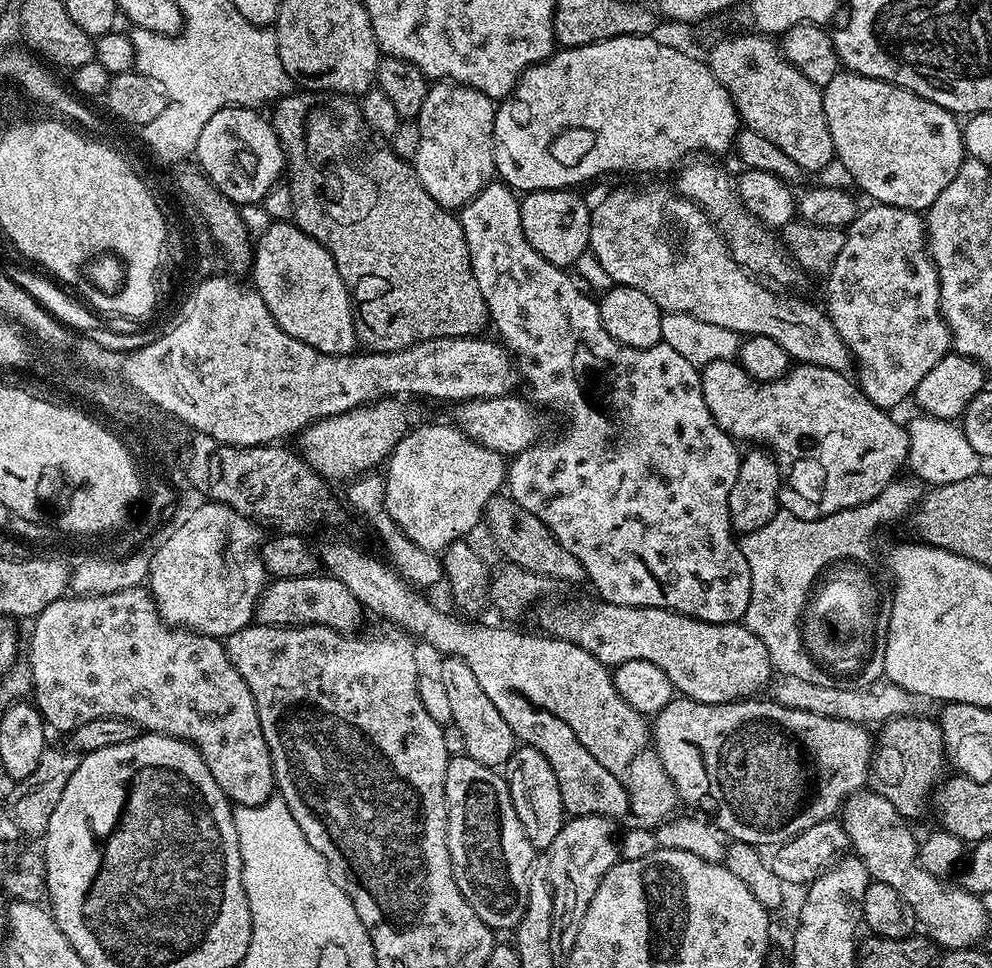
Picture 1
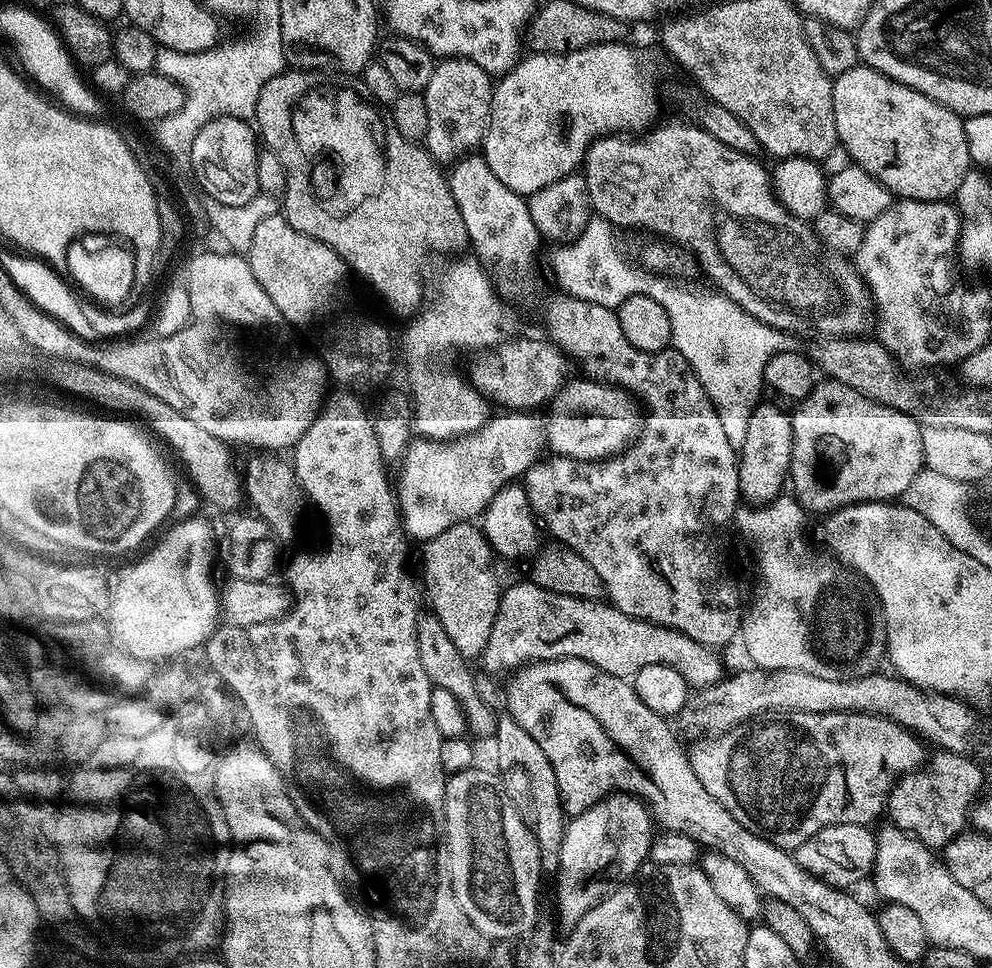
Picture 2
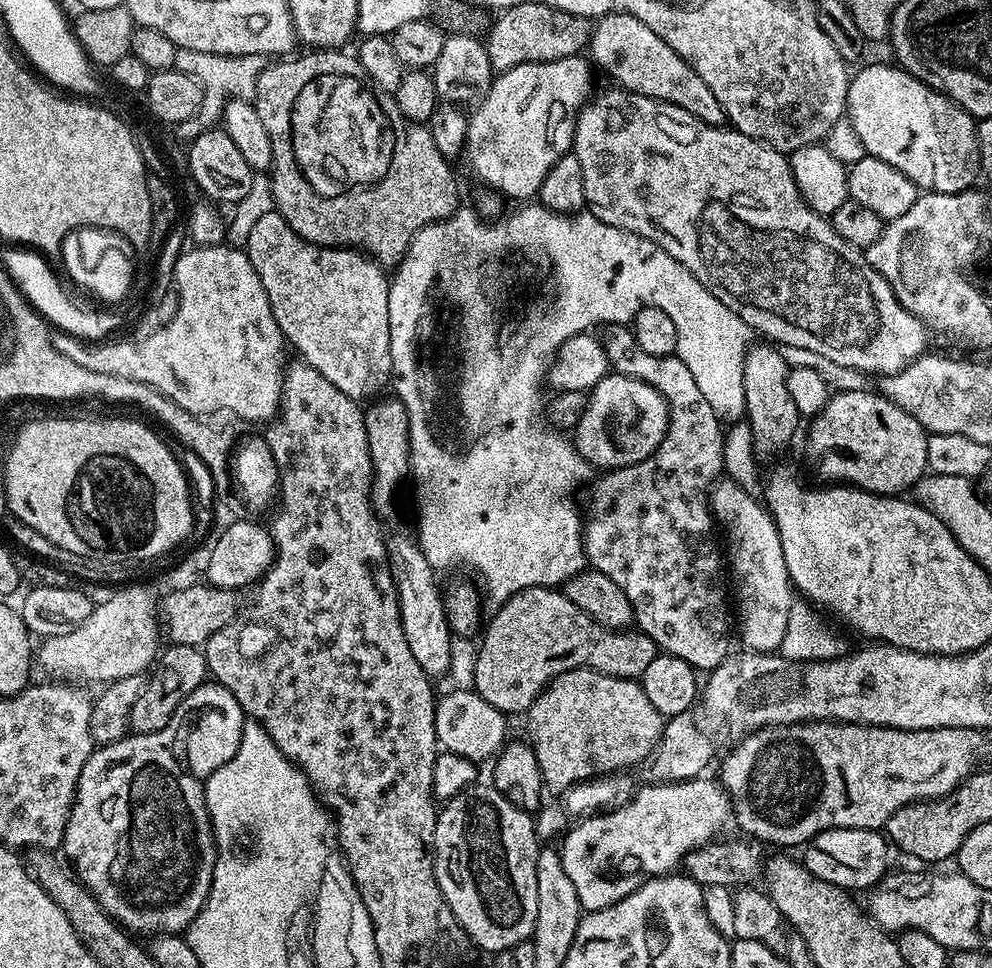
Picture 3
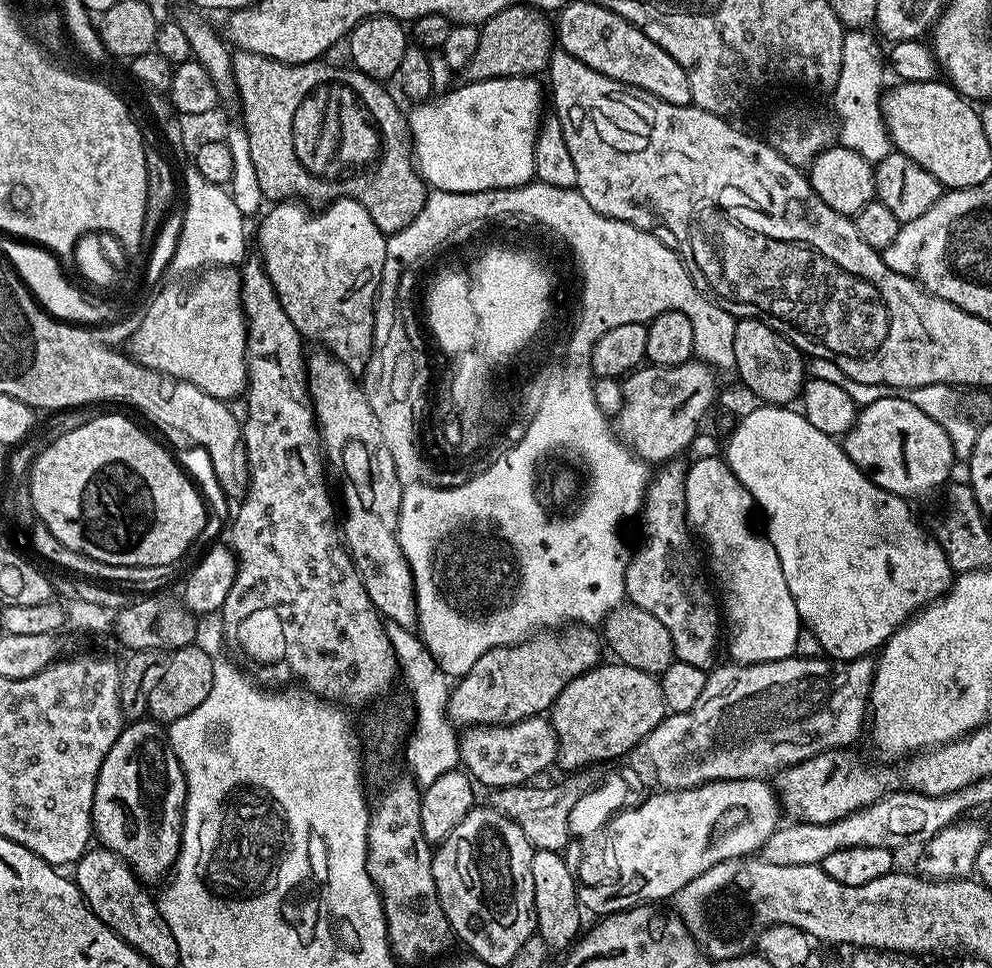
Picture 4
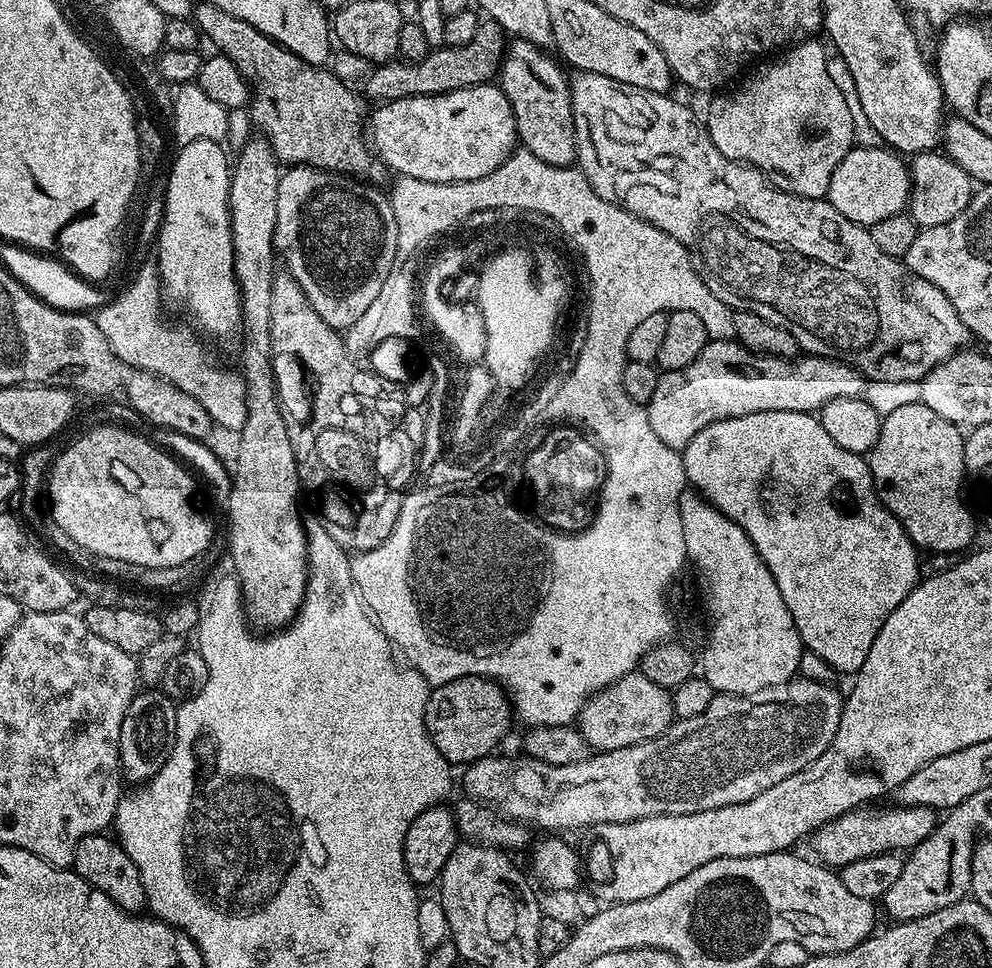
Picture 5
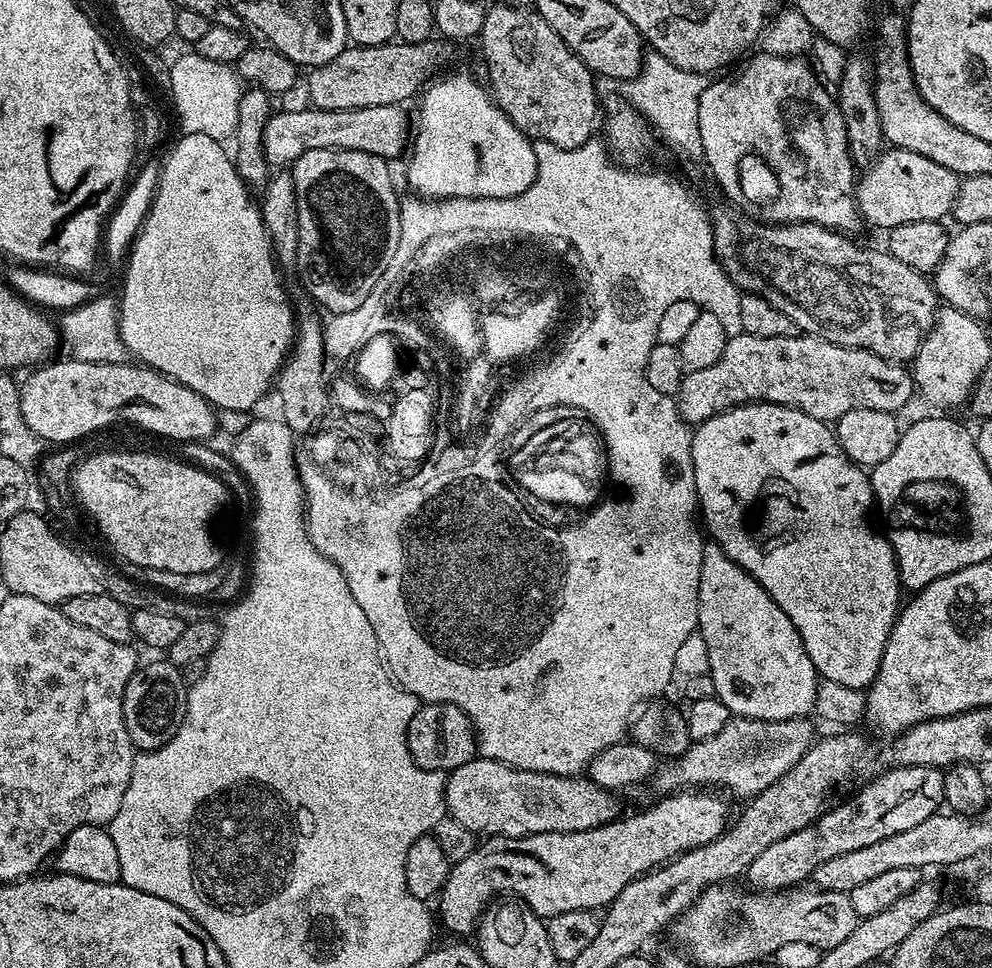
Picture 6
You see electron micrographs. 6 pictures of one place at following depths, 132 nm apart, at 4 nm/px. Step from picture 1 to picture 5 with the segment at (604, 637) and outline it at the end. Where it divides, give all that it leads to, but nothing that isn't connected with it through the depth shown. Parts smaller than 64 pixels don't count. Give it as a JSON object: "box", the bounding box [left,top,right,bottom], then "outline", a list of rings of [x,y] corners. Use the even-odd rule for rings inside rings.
{"box":[424,676,514,766],"outline":[[[467,676],[437,684],[428,693],[424,715],[428,737],[453,766],[467,766],[483,756],[493,755],[507,738],[512,724],[514,709],[507,691],[485,676]]]}

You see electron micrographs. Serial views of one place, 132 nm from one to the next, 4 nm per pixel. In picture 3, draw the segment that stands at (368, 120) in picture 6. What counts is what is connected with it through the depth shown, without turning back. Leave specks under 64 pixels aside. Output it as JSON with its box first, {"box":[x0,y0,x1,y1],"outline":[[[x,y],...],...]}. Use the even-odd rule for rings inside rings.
{"box":[468,55,594,201],"outline":[[[579,55],[554,62],[514,66],[493,79],[488,93],[471,109],[468,116],[468,164],[476,171],[477,178],[484,183],[481,185],[499,190],[505,197],[513,196],[516,200],[527,201],[539,193],[542,178],[546,178],[550,166],[554,166],[558,158],[573,151],[576,114],[588,103],[594,92],[592,72],[594,73],[593,65],[583,55]]]}

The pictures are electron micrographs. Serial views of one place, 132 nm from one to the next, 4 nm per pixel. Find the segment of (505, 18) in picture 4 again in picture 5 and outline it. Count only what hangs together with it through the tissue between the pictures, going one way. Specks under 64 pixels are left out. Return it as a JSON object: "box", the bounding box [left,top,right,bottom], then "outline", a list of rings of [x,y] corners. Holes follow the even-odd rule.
{"box":[367,18,506,102],"outline":[[[484,18],[481,19],[474,38],[470,38],[470,42],[466,42],[466,46],[434,48],[429,51],[426,58],[415,62],[399,62],[400,64],[396,64],[397,62],[385,62],[373,67],[371,69],[373,72],[368,76],[369,93],[367,92],[367,95],[369,97],[372,95],[376,102],[387,102],[398,98],[406,98],[407,96],[437,96],[454,90],[473,88],[476,84],[487,84],[499,73],[500,65],[504,62],[505,51],[506,33],[504,29],[496,21]]]}

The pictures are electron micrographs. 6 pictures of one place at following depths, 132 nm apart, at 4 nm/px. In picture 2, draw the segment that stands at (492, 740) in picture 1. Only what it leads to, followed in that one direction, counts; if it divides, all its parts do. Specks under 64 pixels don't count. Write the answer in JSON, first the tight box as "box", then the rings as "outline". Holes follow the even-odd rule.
{"box":[416,611,497,737],"outline":[[[421,611],[417,615],[416,637],[418,638],[418,658],[422,658],[422,670],[426,670],[433,686],[442,690],[450,690],[450,694],[458,698],[464,707],[464,716],[468,719],[469,729],[473,733],[476,731],[480,736],[495,737],[497,713],[492,712],[491,706],[480,697],[480,692],[476,689],[476,680],[472,677],[471,670],[468,669],[469,661],[459,652],[458,647],[450,642],[450,638],[446,636],[445,627],[433,611]]]}

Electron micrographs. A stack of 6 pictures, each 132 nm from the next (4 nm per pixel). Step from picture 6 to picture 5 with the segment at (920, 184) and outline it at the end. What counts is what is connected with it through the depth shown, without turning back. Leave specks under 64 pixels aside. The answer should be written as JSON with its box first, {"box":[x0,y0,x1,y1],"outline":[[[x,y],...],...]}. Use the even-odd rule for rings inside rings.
{"box":[827,146,912,226],"outline":[[[854,146],[838,162],[834,174],[830,174],[830,186],[828,187],[827,202],[842,214],[842,218],[850,218],[850,222],[871,226],[882,222],[882,218],[901,215],[907,209],[908,196],[912,192],[912,177],[908,174],[908,164],[901,153],[888,146],[879,148],[861,148]]]}

